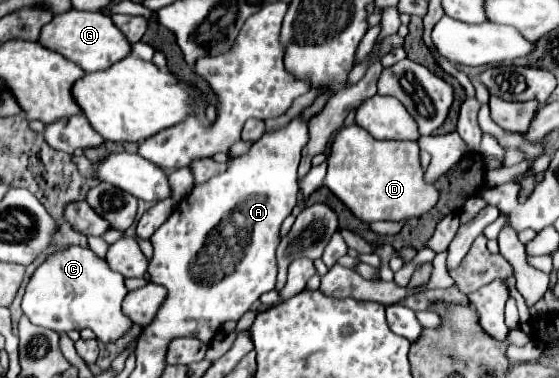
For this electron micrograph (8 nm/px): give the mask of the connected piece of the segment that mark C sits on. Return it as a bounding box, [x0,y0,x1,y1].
[21,247,131,343]

